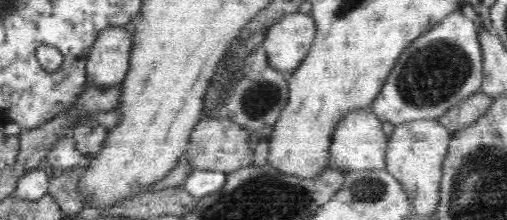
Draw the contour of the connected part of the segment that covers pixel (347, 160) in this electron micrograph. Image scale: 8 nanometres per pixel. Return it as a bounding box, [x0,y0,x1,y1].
[332,108,388,172]

